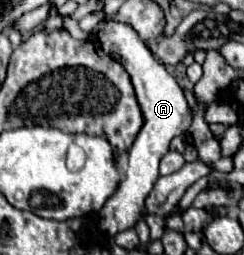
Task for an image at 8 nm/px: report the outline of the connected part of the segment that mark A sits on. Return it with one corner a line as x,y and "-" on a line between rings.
103,21
97,25
93,35
99,39
101,49
109,53
113,59
117,59
125,71
129,73
135,95
143,113
143,127
139,135
135,137
131,149
129,149
129,159
127,159
127,171
123,181
119,183
117,191
107,199
103,209
97,215
97,229
107,235
107,239
113,239
119,231
133,229
141,219
145,211
145,199
151,193
151,187
159,179
159,161
161,157
169,151
169,143
173,137
187,133
193,121
193,111
189,109
183,89
175,81
175,77
167,71
165,65
161,65
153,53
147,49
147,45
137,37
137,33
123,23
117,21

